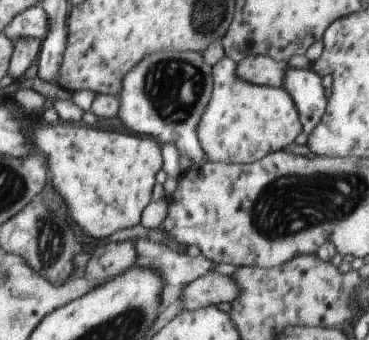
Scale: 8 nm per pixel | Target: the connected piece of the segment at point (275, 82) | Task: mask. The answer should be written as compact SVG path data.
M250 55L235 63L236 77L255 85L280 87L288 63L268 55Z

